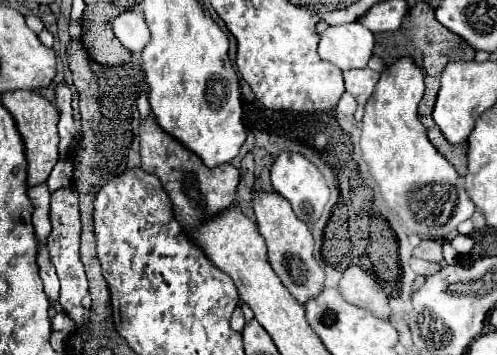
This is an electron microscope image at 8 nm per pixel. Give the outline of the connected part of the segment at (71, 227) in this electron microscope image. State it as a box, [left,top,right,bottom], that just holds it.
[47,188,89,328]

